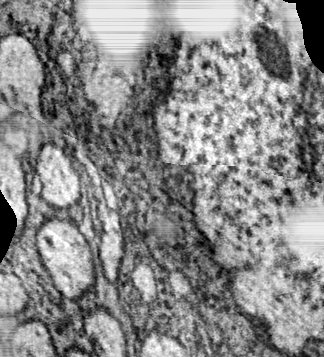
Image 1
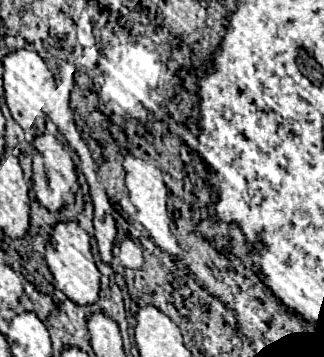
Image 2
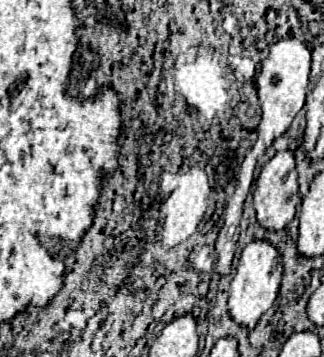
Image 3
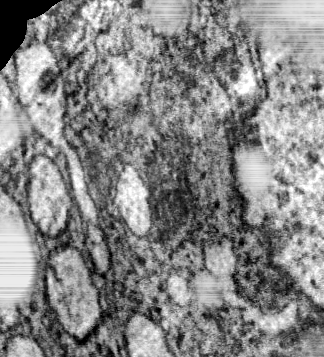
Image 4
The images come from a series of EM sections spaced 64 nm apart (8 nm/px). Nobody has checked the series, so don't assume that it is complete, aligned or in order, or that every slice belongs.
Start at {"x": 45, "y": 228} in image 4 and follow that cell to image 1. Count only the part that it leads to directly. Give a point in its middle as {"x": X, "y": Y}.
{"x": 61, "y": 181}

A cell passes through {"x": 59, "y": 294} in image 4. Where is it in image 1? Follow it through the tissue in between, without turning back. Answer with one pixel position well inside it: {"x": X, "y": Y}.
{"x": 65, "y": 251}

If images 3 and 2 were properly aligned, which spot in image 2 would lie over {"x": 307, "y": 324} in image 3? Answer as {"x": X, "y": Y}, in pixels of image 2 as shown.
{"x": 24, "y": 312}

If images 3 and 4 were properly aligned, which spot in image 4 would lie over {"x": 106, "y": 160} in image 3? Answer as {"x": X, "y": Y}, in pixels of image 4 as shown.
{"x": 217, "y": 160}

